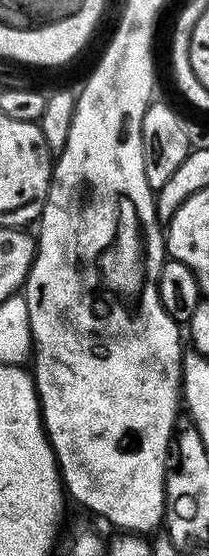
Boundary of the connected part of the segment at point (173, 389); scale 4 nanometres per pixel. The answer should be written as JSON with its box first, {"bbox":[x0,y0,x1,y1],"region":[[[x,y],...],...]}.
{"bbox":[22,16,182,536],"region":[[[142,16],[141,18],[132,18],[127,20],[116,30],[116,35],[112,38],[112,43],[104,50],[104,55],[96,62],[96,67],[92,70],[92,75],[88,78],[88,83],[84,86],[84,91],[79,92],[75,99],[75,110],[72,116],[72,123],[70,124],[70,132],[68,139],[64,145],[64,149],[59,151],[58,157],[55,159],[52,168],[52,183],[48,189],[48,198],[44,202],[44,211],[41,212],[38,219],[38,227],[40,226],[40,234],[38,233],[38,241],[36,243],[36,259],[32,261],[32,267],[28,273],[28,279],[24,281],[22,287],[22,297],[26,300],[26,308],[30,316],[30,332],[32,333],[32,341],[34,343],[34,362],[36,358],[36,370],[34,369],[34,377],[36,379],[36,394],[40,398],[40,415],[44,418],[44,432],[48,436],[48,442],[52,445],[52,450],[56,453],[56,462],[60,466],[60,477],[64,484],[67,497],[72,498],[76,502],[81,502],[88,510],[93,510],[100,518],[105,518],[112,526],[117,526],[116,530],[120,532],[127,532],[129,534],[137,534],[141,536],[151,535],[153,532],[161,529],[164,520],[164,485],[166,484],[166,472],[168,471],[168,460],[170,451],[174,446],[174,431],[177,429],[178,421],[176,422],[176,413],[181,413],[182,410],[182,349],[180,350],[180,334],[182,338],[181,327],[170,316],[170,312],[166,312],[166,308],[162,308],[162,300],[158,296],[158,276],[162,272],[164,263],[166,261],[166,234],[162,229],[162,223],[158,215],[156,215],[156,196],[150,188],[150,184],[146,184],[146,168],[144,167],[144,153],[142,152],[142,120],[146,108],[153,101],[152,89],[156,86],[156,66],[152,63],[152,33],[156,30],[156,22],[150,16]]]}

